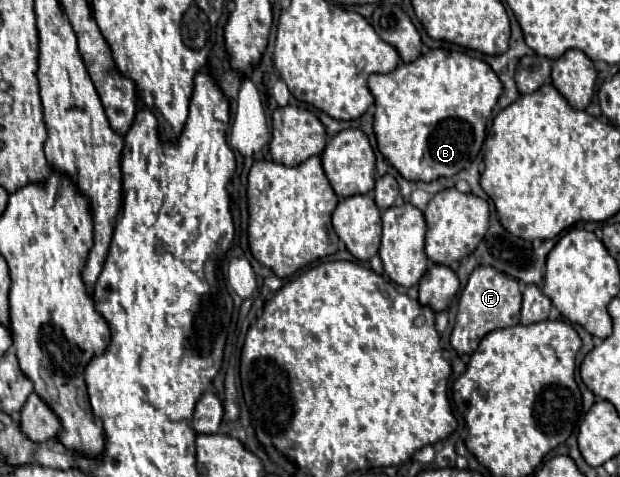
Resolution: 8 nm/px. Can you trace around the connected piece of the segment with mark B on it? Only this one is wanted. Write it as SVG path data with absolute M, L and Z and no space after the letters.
M432 49L412 63L398 65L390 73L372 73L368 87L376 99L374 133L378 149L408 181L436 181L438 177L450 177L468 169L482 147L486 123L504 91L498 75L486 61L454 49Z

